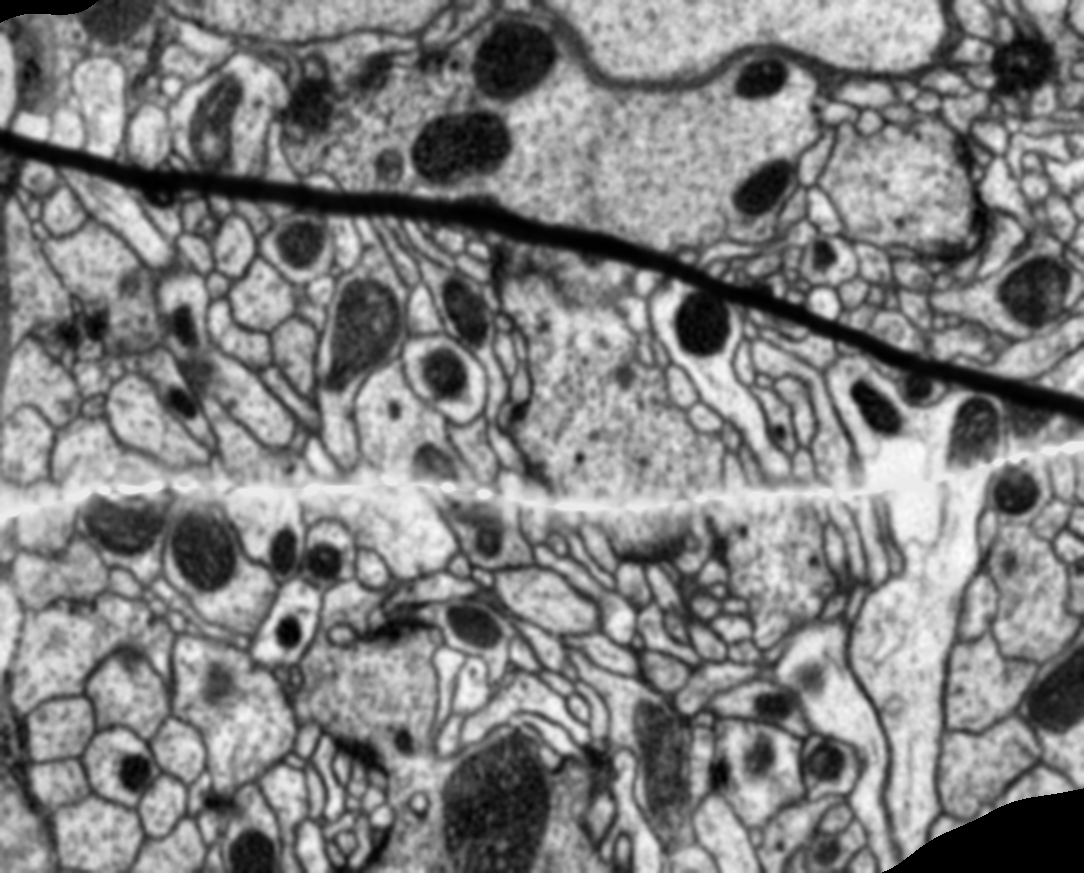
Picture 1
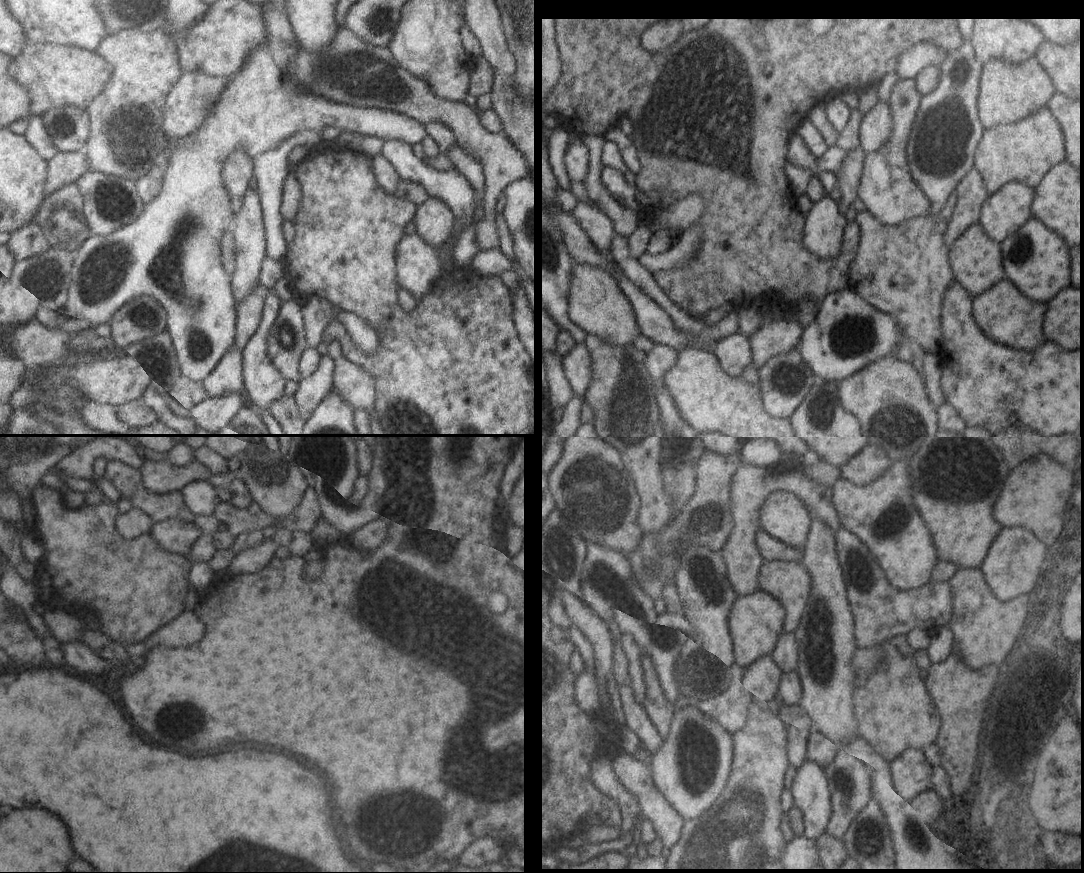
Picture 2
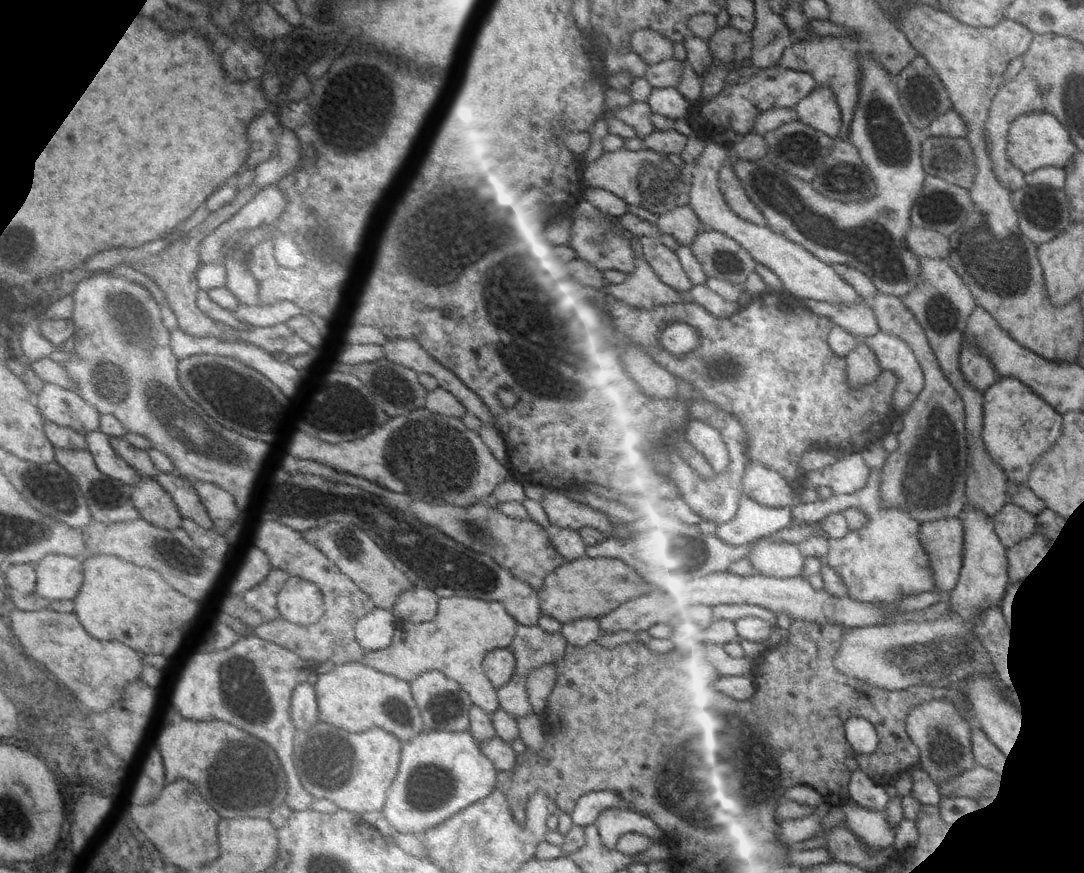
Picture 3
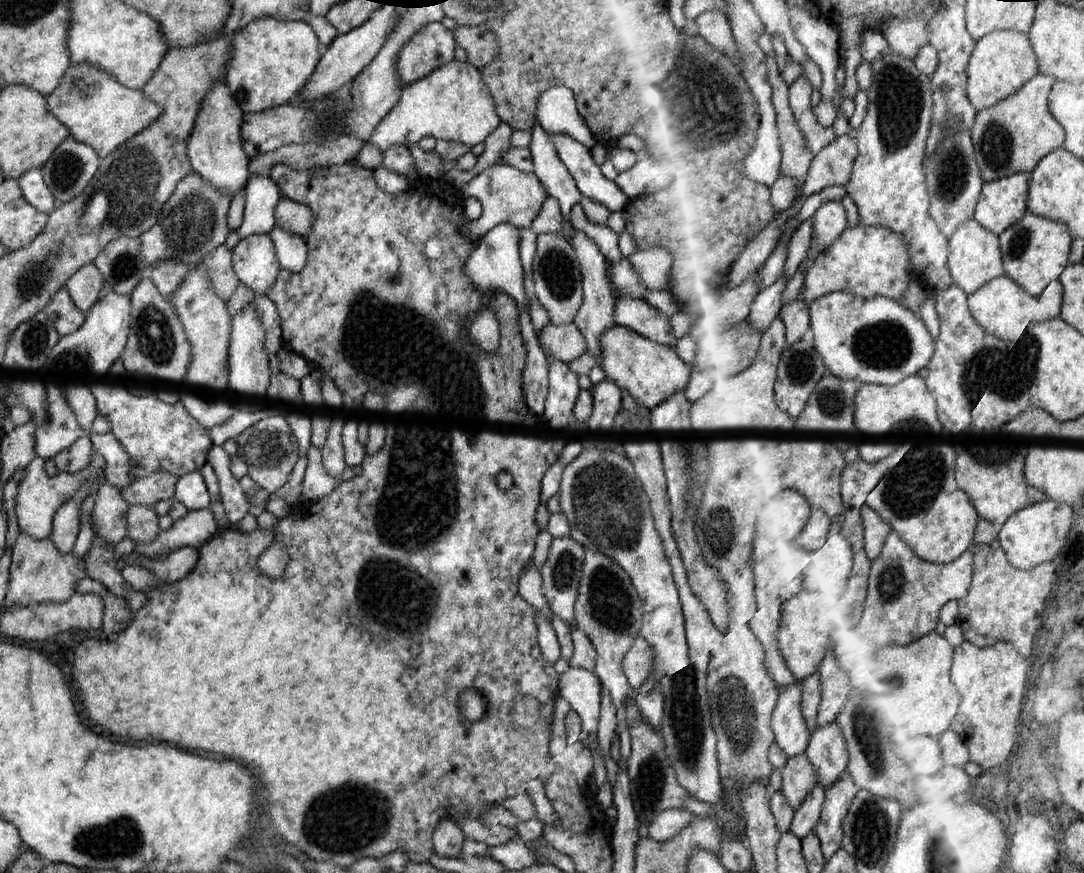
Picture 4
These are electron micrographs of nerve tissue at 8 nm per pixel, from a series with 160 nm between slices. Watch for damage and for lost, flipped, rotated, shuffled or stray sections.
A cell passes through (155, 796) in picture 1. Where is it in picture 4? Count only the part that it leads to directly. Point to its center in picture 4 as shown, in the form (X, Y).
(1003, 202)

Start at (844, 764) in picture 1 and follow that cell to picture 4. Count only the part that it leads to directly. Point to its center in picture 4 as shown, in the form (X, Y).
(432, 48)

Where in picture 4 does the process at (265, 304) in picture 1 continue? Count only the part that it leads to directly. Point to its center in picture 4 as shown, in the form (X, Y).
(804, 624)

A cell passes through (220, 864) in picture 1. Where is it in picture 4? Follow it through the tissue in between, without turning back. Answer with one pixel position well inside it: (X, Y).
(1003, 62)

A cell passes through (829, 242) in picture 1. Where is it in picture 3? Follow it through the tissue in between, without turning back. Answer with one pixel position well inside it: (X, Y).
(651, 47)

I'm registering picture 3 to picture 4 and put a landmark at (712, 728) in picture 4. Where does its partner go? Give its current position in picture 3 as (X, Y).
(235, 420)

